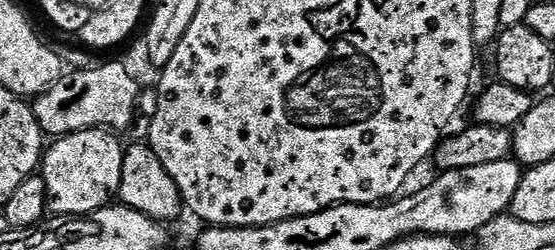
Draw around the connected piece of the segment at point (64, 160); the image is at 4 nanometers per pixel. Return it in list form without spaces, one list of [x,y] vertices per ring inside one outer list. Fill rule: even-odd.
[[[100,127],[98,129],[86,129],[80,133],[70,133],[67,137],[58,138],[54,142],[55,145],[46,150],[41,158],[41,176],[44,183],[47,184],[47,196],[55,205],[60,209],[60,214],[70,215],[72,217],[82,217],[84,215],[95,215],[98,214],[99,210],[107,208],[108,205],[112,204],[119,197],[119,188],[121,187],[121,175],[123,174],[123,155],[125,152],[125,145],[122,145],[117,138],[114,137],[114,132],[108,131],[106,128]]]

